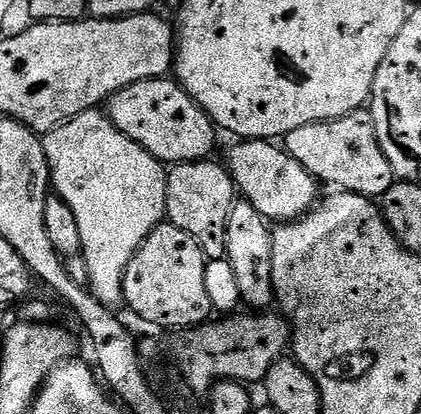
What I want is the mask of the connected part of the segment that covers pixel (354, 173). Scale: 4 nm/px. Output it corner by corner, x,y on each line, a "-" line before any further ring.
364,108
335,118
332,122
315,122
294,128
294,132
283,139
282,146
291,158
302,164
302,168
309,170
313,178
321,183
329,182
340,192
380,200
394,181
390,160
386,160
378,144
371,113

